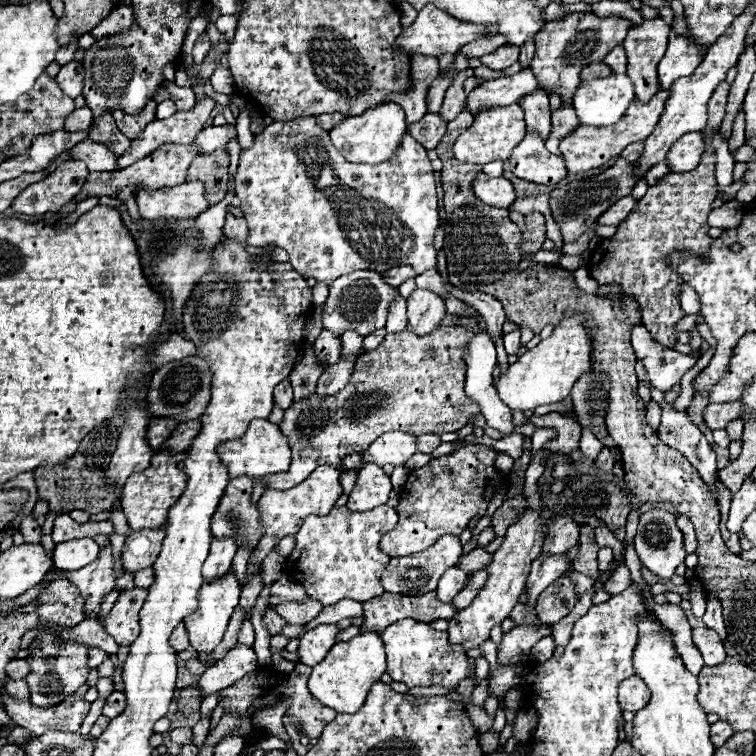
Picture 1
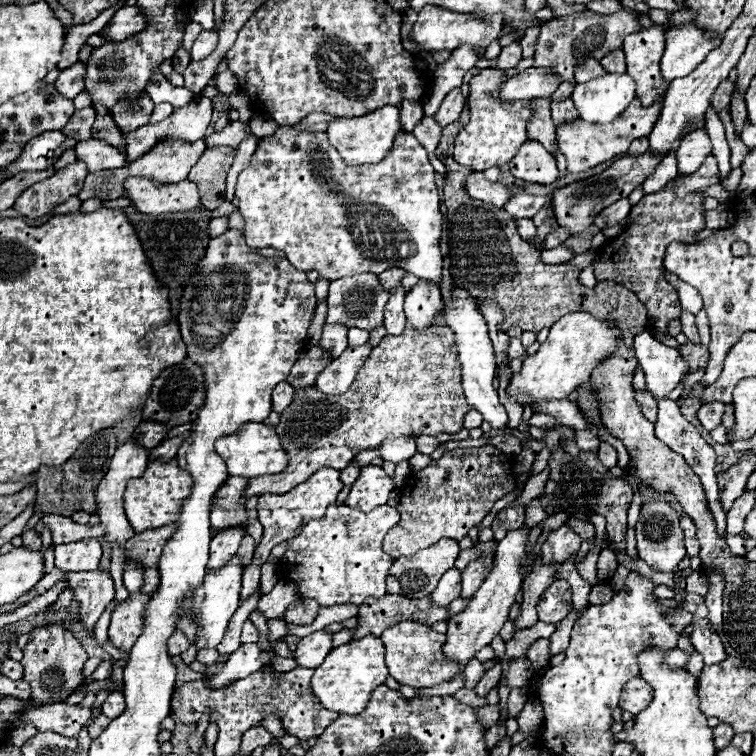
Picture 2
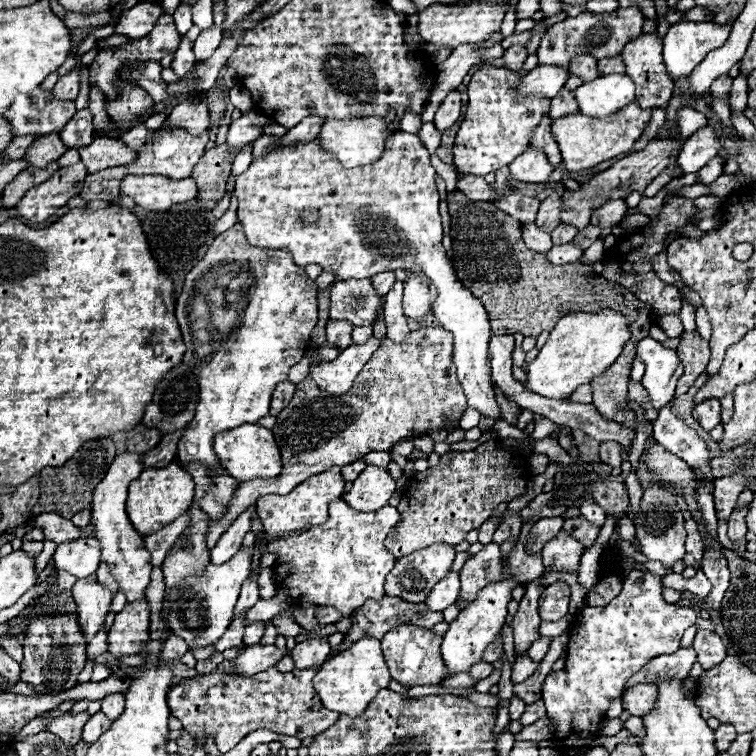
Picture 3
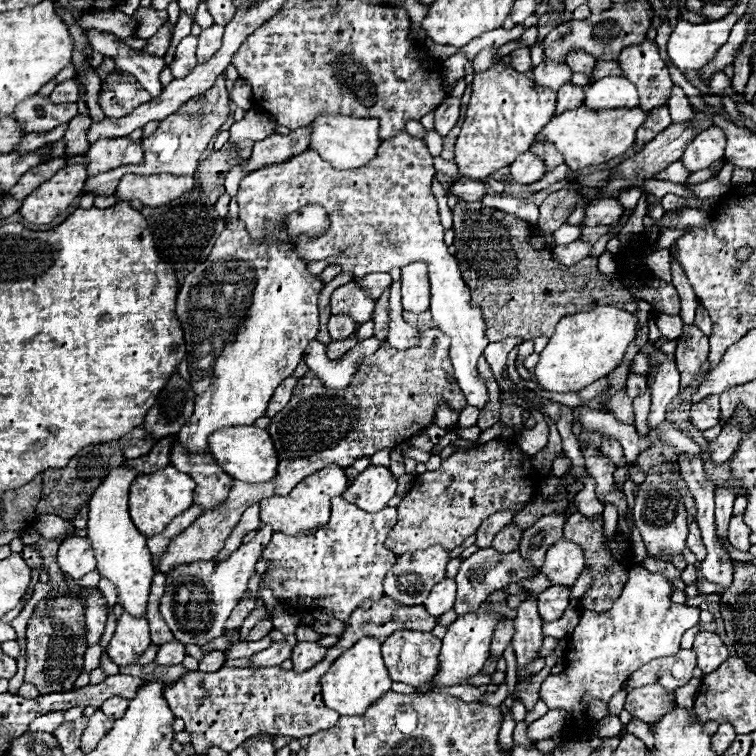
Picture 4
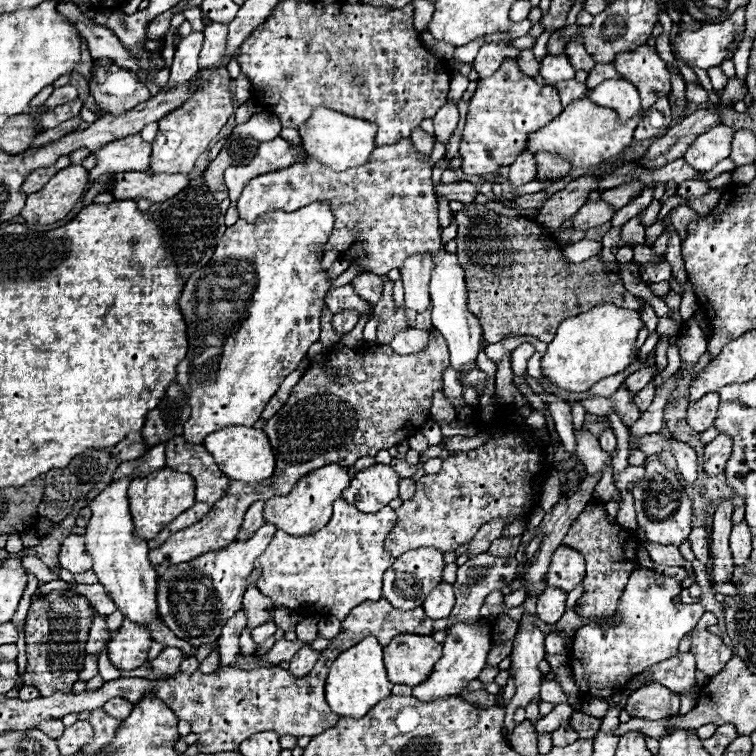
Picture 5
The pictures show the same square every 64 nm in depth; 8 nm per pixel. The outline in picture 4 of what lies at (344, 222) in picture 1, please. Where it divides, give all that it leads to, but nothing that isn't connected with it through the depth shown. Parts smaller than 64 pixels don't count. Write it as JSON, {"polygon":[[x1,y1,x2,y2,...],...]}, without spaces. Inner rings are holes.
{"polygon":[[398,134,380,144,372,162,354,170,334,170,312,150,306,150,288,162,266,166,252,172,240,182,238,190,238,218,246,222,252,238,266,238,266,222,278,222,308,204,320,204,330,216,330,228,324,236,296,242,300,258,306,262,328,260,342,266,342,272,354,274,354,278,372,272,390,272,410,262,426,262,430,274,430,312,436,328,450,336,450,360,454,376,470,406,482,408,488,400,484,380,478,374,478,358,482,356,486,342,486,324,482,310,472,306,470,290,466,288,458,260,448,254,444,246,444,228,440,223,436,198,430,190,434,176,434,164,428,148,410,138,410,134]]}

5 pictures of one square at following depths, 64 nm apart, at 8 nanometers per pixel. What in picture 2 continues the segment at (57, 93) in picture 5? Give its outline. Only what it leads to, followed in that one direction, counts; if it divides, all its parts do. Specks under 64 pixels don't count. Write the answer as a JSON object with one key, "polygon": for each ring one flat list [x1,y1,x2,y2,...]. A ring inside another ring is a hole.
{"polygon":[[82,62,66,68,60,72,54,88,64,96,64,98,70,98,74,100,82,90,84,90,84,72,86,72,86,66]]}

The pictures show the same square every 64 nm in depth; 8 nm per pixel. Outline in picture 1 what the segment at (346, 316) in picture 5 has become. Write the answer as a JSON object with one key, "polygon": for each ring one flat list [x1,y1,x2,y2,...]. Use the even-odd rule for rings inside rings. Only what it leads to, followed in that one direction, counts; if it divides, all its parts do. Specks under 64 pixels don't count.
{"polygon":[[322,330,322,334,318,336,318,340,314,342,314,350,318,360,324,366,330,366,334,362,340,360,340,352,342,352,342,340,340,334,334,334,330,330]]}

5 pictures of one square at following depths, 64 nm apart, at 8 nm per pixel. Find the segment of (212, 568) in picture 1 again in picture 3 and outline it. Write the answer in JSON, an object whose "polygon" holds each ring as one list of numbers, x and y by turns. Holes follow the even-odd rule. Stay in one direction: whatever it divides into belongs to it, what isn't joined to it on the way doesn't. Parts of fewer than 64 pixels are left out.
{"polygon":[[250,510,242,512,238,516,238,520,226,530,226,534,222,534,220,542,216,544,216,548,210,554,210,562,212,564,228,562,228,558,232,558,240,550,244,534,250,532,250,528,252,528,252,516,254,516,254,512,250,512]]}

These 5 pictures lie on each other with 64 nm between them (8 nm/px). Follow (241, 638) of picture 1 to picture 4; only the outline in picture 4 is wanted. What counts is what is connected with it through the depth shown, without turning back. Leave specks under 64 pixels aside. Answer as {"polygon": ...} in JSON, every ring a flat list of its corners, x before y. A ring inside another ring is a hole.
{"polygon":[[262,620,262,622,258,622,252,630,250,630,250,640,262,640,264,636,268,636,270,632,274,630,274,626,272,626,272,620]]}

